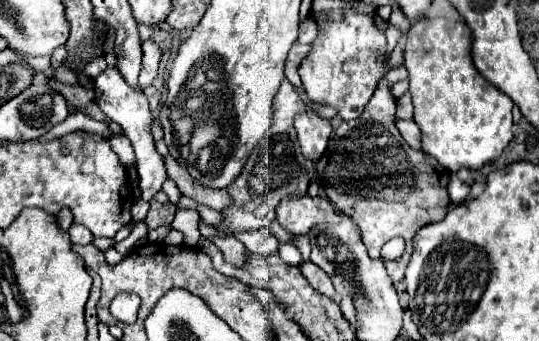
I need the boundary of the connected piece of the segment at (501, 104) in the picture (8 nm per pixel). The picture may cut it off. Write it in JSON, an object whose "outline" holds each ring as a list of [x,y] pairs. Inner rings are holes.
{"outline":[[[422,18],[406,34],[404,64],[408,70],[410,96],[414,104],[414,122],[422,130],[422,150],[434,156],[446,170],[458,172],[464,168],[482,168],[482,164],[498,158],[502,150],[512,142],[512,100],[496,86],[492,86],[472,64],[470,56],[470,30],[458,20],[448,18]]]}

